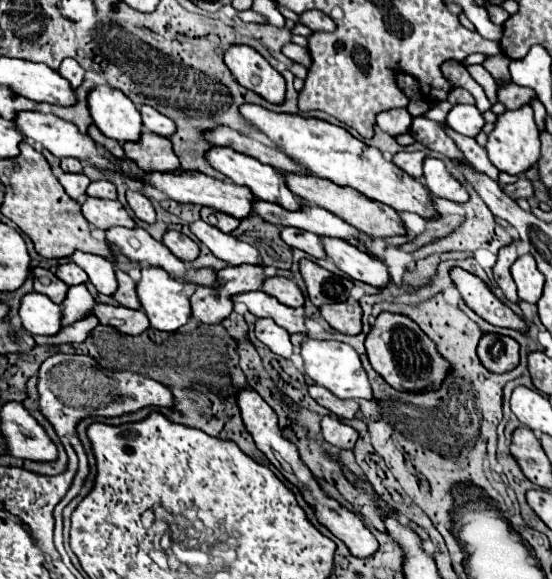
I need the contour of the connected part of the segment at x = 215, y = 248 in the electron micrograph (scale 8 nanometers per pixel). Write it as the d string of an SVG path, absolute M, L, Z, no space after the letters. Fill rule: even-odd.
M202 219L192 223L190 229L218 259L226 261L228 265L244 265L244 263L262 265L260 253L258 253L256 247L252 247L252 245L244 243L244 241L238 241L232 235L222 233L220 229L204 223Z

